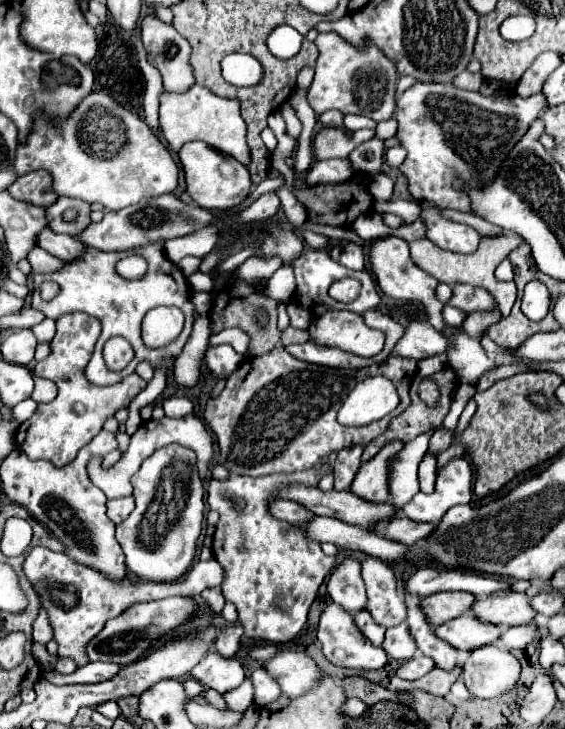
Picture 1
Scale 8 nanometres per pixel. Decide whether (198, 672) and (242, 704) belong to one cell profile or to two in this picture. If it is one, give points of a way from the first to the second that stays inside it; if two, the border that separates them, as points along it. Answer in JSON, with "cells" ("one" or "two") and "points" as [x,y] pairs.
{"cells":"two","points":[[223,695],[226,692],[230,692],[230,690],[238,688],[248,676]]}

